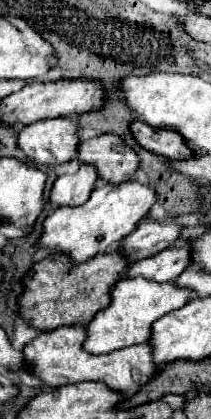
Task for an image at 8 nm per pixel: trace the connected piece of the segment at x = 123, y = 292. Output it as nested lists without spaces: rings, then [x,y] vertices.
[[[143,277],[121,279],[111,287],[111,303],[103,311],[99,311],[93,317],[93,321],[87,325],[87,337],[83,341],[83,349],[93,355],[101,355],[129,345],[147,343],[153,321],[183,307],[187,303],[187,297],[189,289],[179,289],[173,283],[155,283]]]

